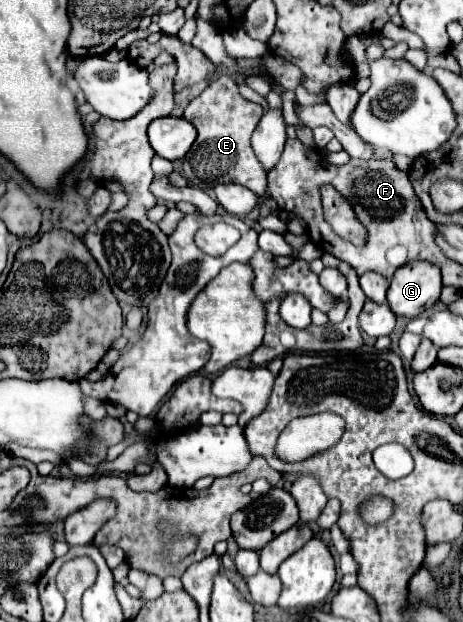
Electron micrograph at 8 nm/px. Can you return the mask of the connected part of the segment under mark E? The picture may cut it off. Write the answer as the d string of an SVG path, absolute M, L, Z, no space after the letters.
M219 76L185 108L185 120L189 120L199 136L191 146L191 152L183 158L183 174L195 188L211 192L219 184L241 184L263 196L267 192L267 170L257 160L251 148L251 134L263 114L261 105L239 96L237 82L231 76Z

